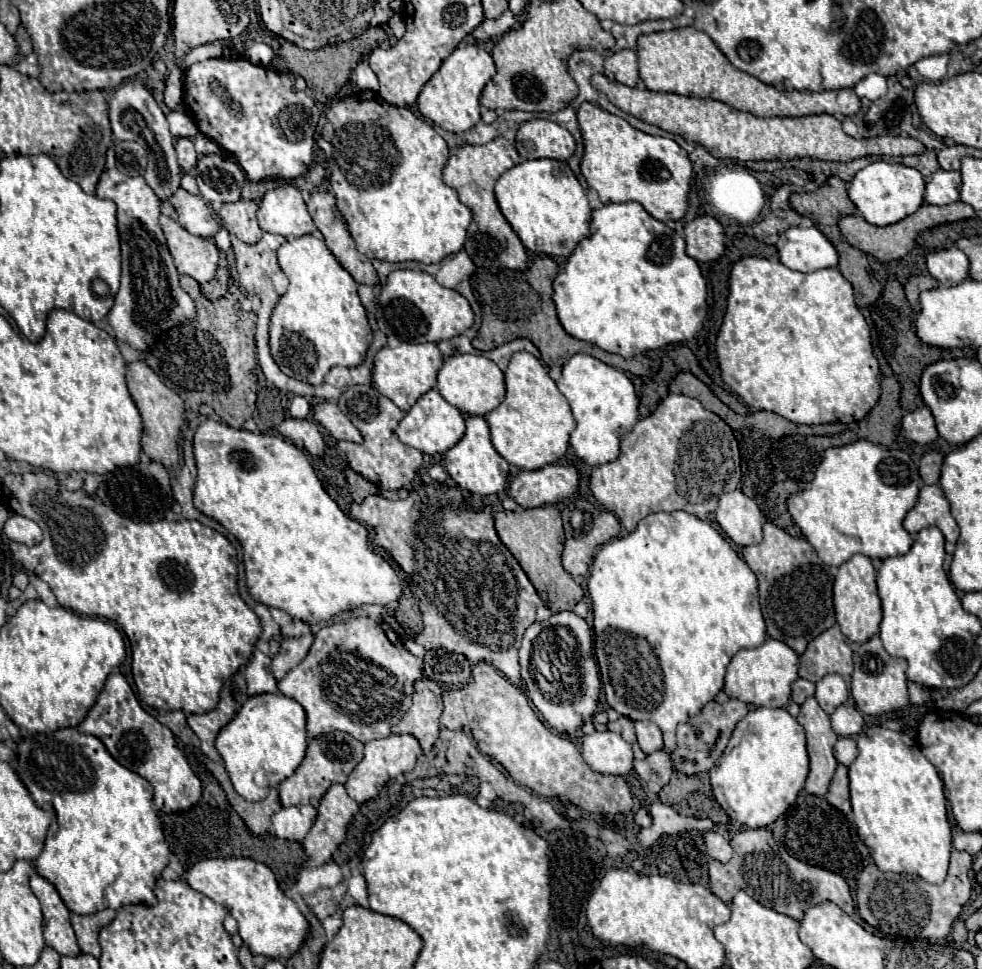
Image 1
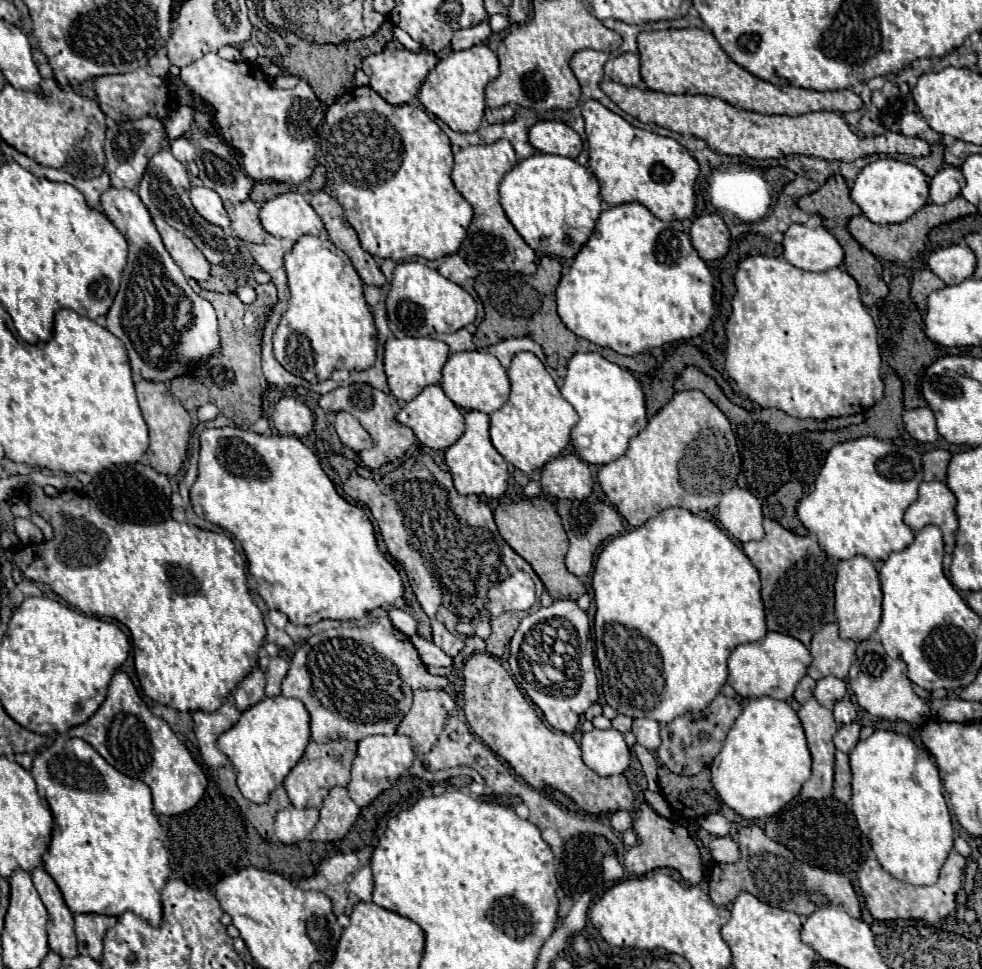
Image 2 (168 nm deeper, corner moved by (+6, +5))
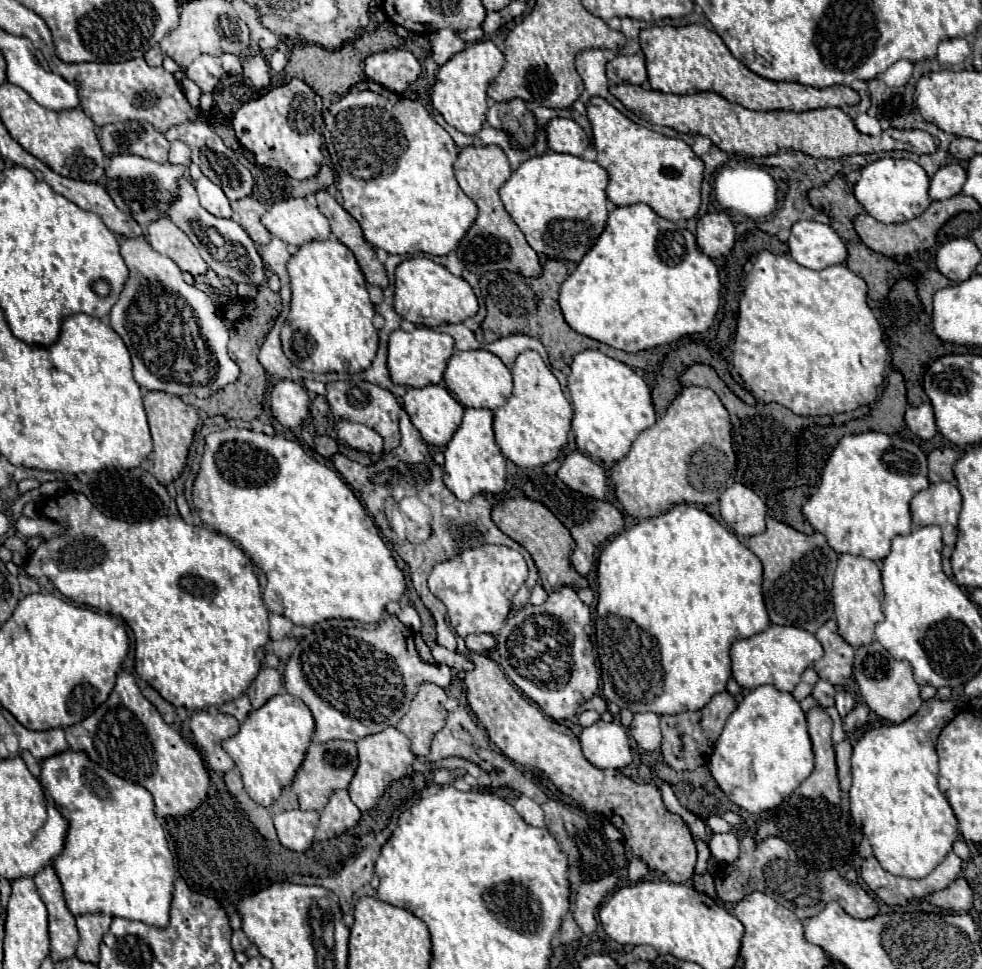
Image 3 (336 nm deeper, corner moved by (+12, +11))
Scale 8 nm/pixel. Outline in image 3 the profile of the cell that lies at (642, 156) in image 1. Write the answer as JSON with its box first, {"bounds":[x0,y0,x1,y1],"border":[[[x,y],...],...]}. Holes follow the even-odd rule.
{"bounds":[586,98,704,222],"border":[[[590,98],[586,108],[594,132],[594,146],[598,150],[596,162],[610,174],[610,184],[606,188],[610,202],[616,206],[642,202],[654,208],[658,216],[672,222],[690,220],[698,214],[702,204],[700,186],[704,162],[684,140],[668,138],[632,122],[604,98]]]}

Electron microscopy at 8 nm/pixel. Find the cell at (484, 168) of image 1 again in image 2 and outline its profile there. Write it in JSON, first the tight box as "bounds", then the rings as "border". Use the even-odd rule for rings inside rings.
{"bounds":[452,140,536,274],"border":[[[496,140],[494,144],[488,146],[466,146],[454,152],[452,182],[456,190],[464,196],[464,200],[474,208],[474,220],[468,228],[468,236],[464,238],[458,254],[464,258],[466,264],[474,266],[480,272],[490,270],[514,270],[522,274],[536,272],[536,252],[522,240],[522,236],[510,224],[498,200],[498,184],[514,164],[516,154],[508,140]]]}

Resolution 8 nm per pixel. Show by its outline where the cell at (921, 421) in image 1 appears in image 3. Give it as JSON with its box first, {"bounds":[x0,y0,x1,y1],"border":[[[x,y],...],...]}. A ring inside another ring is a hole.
{"bounds":[906,404,936,440],"border":[[[922,404],[922,406],[908,406],[906,410],[906,424],[908,428],[922,440],[930,440],[936,436],[936,420],[934,420],[934,410],[932,404]]]}

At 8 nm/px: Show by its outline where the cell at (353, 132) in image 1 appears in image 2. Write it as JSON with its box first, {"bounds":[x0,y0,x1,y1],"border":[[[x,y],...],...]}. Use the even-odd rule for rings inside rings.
{"bounds":[318,86,472,260],"border":[[[370,86],[352,88],[328,108],[318,132],[318,144],[332,174],[336,200],[344,208],[344,214],[366,252],[392,260],[410,256],[436,260],[458,252],[472,222],[472,206],[450,180],[452,150],[448,136],[420,106],[392,106]]]}

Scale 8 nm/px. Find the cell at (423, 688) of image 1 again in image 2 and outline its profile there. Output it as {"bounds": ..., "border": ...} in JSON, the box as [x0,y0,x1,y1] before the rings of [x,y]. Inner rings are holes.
{"bounds":[396,690,454,754],"border":[[[414,690],[414,700],[396,732],[406,734],[414,742],[414,752],[426,754],[444,730],[454,700],[444,690]]]}

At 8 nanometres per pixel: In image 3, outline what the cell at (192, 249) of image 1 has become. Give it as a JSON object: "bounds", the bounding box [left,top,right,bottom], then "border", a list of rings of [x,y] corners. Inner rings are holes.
{"bounds":[148,218,208,276],"border":[[[160,218],[148,226],[148,242],[156,252],[174,260],[182,272],[198,276],[208,270],[188,234],[184,234],[170,218]]]}

